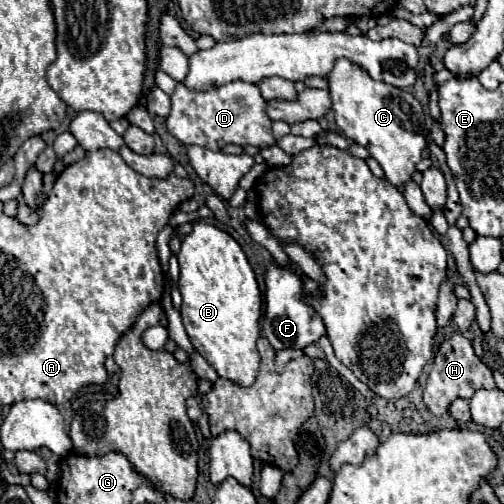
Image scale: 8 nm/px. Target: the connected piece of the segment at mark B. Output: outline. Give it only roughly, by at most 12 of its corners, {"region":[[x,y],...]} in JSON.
{"region":[[198,223],[178,253],[192,347],[254,383],[262,297],[242,247]]}

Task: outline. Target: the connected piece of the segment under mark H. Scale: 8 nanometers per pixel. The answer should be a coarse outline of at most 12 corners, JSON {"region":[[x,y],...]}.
{"region":[[462,333],[438,347],[424,403],[442,417],[454,399],[496,389]]}

